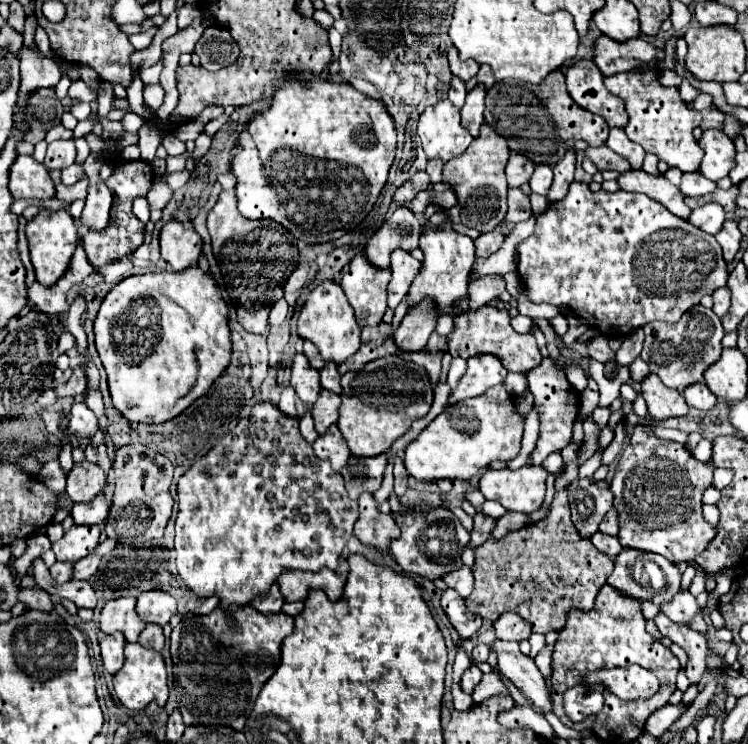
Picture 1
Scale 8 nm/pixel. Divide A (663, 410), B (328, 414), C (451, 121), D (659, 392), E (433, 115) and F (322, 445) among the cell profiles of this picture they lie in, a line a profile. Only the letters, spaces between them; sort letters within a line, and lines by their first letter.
A D
B
C E
F

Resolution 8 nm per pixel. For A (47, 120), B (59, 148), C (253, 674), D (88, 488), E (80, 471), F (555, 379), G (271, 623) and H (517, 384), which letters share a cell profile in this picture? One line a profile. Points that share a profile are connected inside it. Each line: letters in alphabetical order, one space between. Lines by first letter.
A
B
C G
D E
F
H

